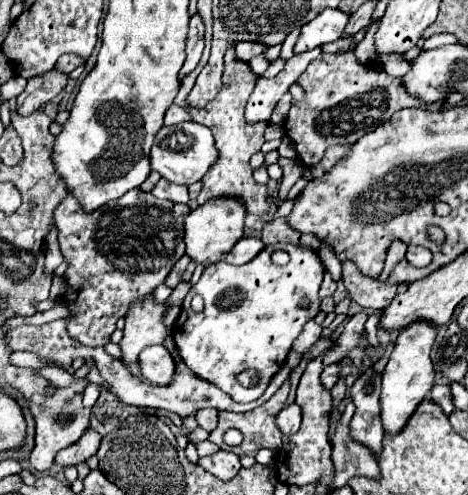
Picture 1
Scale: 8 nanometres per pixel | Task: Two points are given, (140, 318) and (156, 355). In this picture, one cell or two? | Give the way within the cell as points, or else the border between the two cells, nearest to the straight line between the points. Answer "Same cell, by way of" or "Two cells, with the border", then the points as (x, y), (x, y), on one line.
Two cells, with the border (138, 363), (139, 354), (146, 347), (151, 347), (154, 345), (164, 345)

